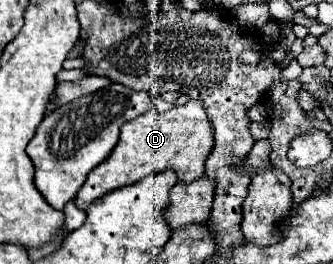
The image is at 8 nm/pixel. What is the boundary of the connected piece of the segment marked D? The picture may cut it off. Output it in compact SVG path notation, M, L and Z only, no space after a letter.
M189 99L185 105L177 105L171 111L159 113L155 109L139 115L129 121L121 129L121 137L111 157L99 165L99 169L91 171L83 187L75 197L75 205L81 211L87 211L91 203L101 199L103 195L121 189L125 185L133 185L153 173L173 169L177 173L177 183L191 183L203 175L203 165L207 161L207 153L213 149L213 125L205 113L201 101Z

